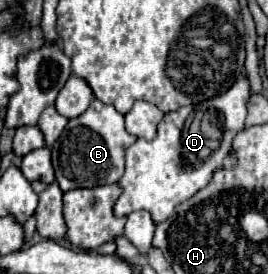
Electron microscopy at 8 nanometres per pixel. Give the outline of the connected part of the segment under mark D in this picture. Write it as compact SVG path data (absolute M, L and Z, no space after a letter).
M243 76L221 96L165 114L153 140L139 138L127 148L125 174L119 180L123 194L115 204L115 214L127 216L135 210L149 210L159 224L171 216L177 204L205 188L217 168L235 168L233 138L245 128L249 96L249 80Z

